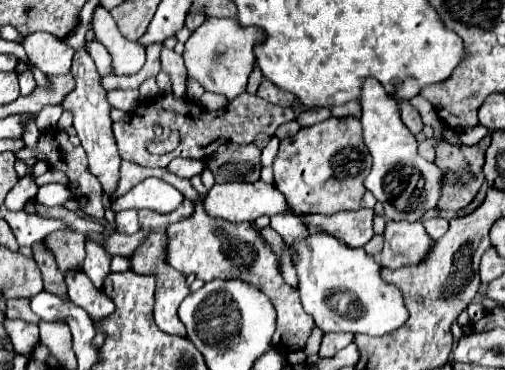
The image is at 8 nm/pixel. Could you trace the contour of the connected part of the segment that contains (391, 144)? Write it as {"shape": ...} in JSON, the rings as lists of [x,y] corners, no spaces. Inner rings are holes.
{"shape":[[[368,79],[362,91],[362,129],[364,143],[374,159],[370,175],[364,179],[364,187],[384,205],[384,215],[392,221],[420,221],[428,209],[438,205],[442,195],[444,173],[430,161],[418,155],[416,137],[400,123],[398,105],[392,95],[386,95],[384,87],[376,79]]]}

